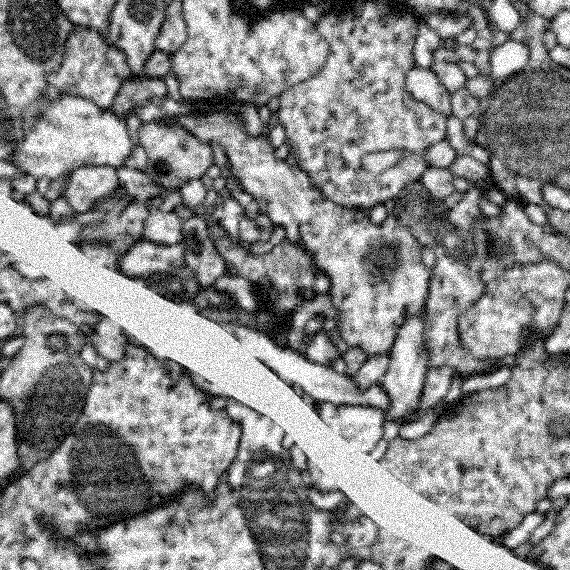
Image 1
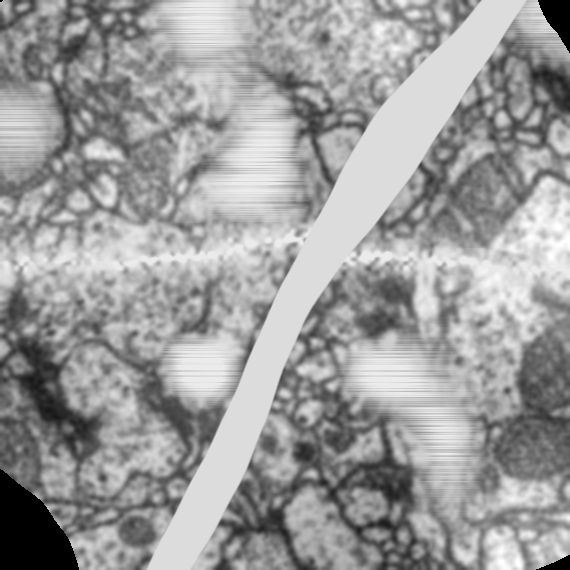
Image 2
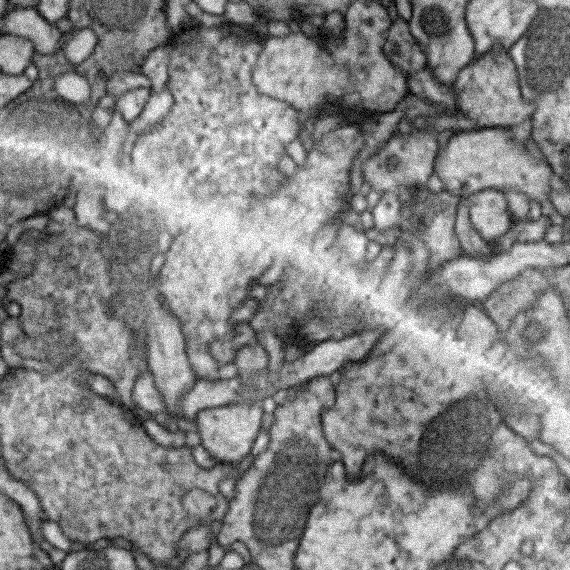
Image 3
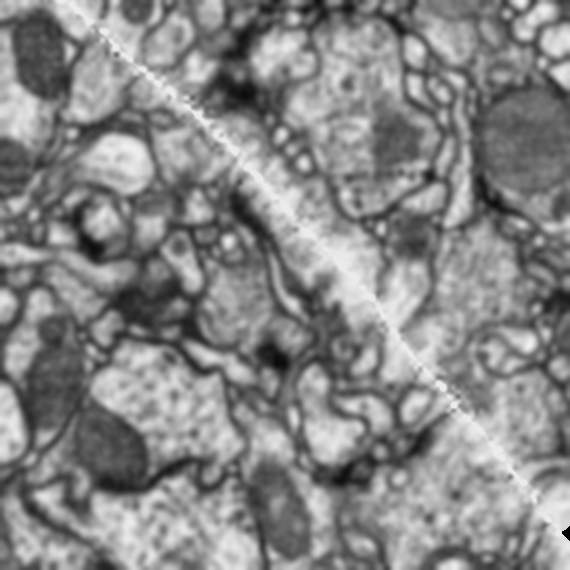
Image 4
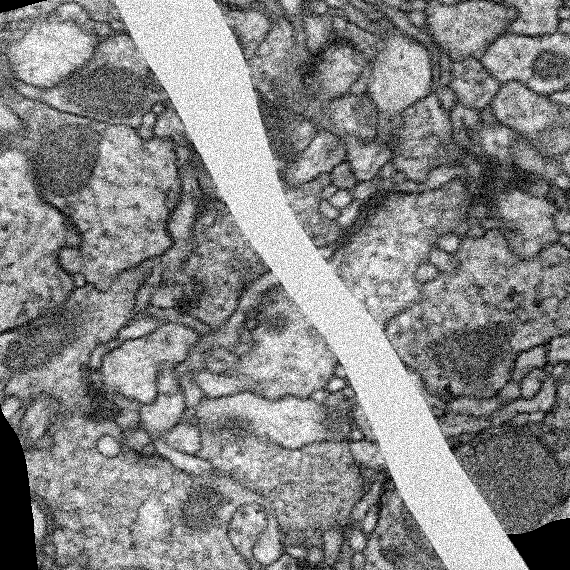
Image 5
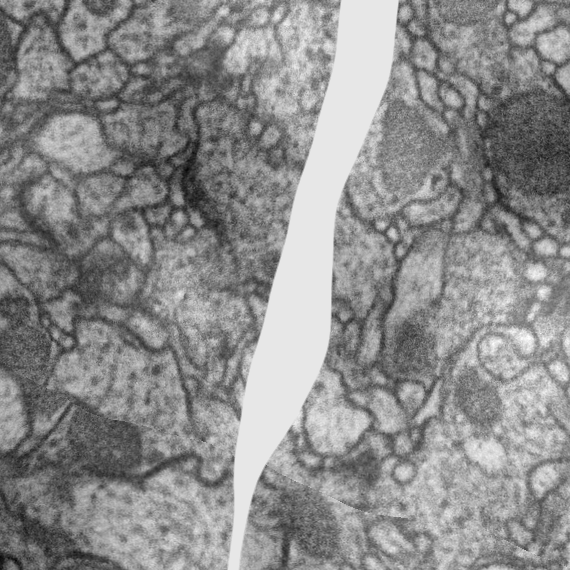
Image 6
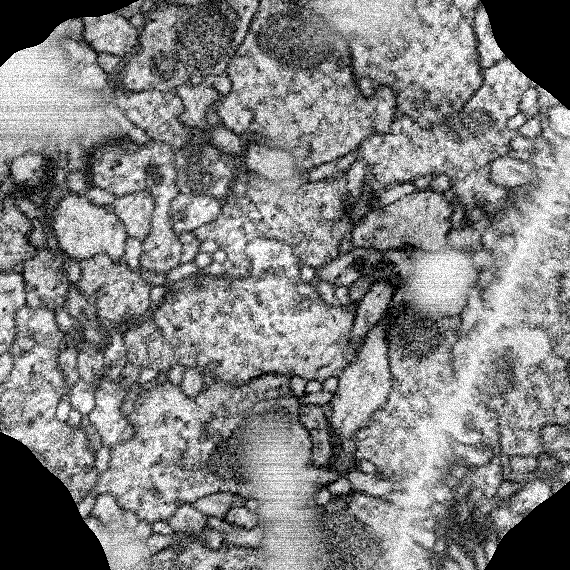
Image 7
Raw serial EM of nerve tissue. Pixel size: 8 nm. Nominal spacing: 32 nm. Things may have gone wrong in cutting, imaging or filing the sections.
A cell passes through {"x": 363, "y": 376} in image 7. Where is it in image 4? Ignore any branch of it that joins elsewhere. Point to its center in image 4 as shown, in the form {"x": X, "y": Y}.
{"x": 408, "y": 283}

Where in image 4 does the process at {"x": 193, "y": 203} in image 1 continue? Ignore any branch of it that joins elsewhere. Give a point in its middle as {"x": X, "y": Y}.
{"x": 197, "y": 211}

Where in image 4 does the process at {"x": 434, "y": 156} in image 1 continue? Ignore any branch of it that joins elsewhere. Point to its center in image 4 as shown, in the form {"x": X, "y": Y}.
{"x": 449, "y": 147}

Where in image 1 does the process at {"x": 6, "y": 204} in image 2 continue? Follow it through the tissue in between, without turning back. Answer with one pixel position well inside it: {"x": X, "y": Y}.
{"x": 479, "y": 88}

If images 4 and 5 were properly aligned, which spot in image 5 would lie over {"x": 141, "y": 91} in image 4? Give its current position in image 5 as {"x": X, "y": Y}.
{"x": 470, "y": 73}

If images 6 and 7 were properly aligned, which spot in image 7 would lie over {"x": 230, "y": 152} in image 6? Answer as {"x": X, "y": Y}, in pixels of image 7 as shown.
{"x": 180, "y": 335}

